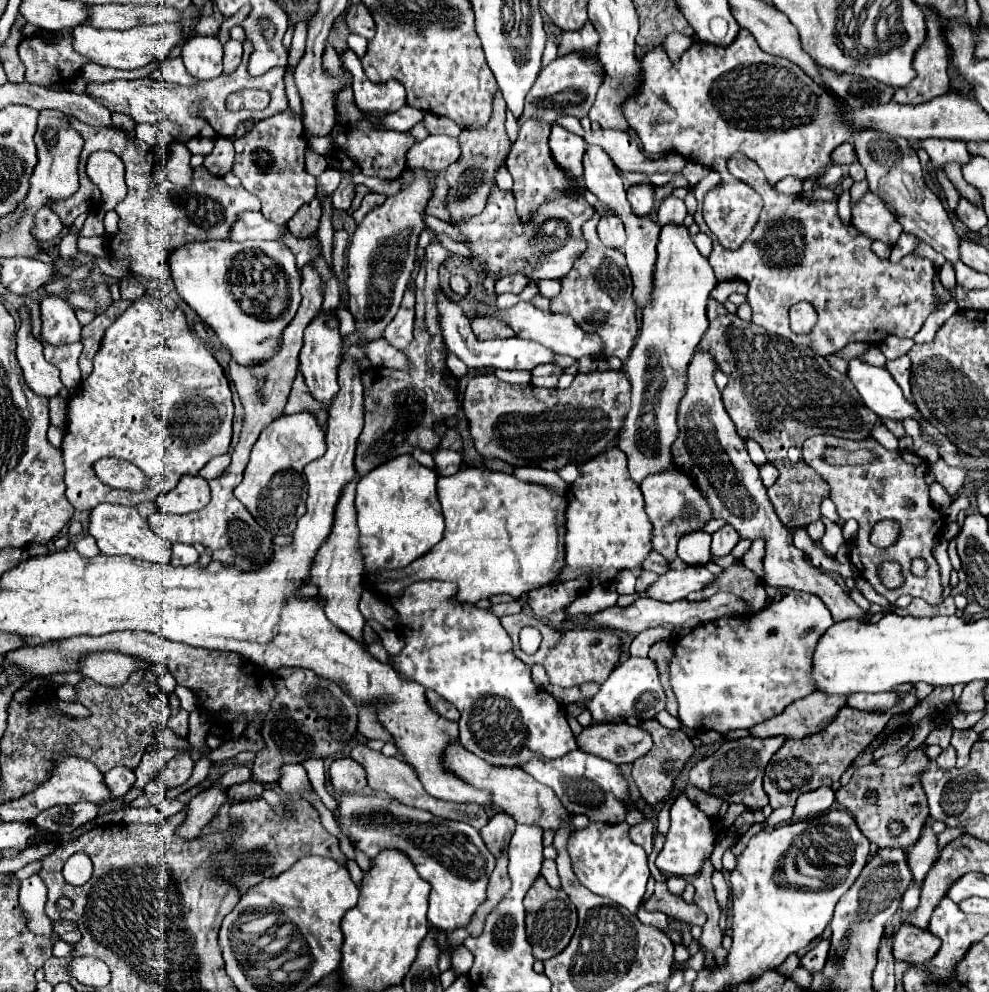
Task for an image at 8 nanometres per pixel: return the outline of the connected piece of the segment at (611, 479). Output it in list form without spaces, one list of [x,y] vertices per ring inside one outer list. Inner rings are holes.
[[[609,448],[593,460],[583,462],[581,476],[571,484],[567,492],[567,534],[565,534],[565,570],[551,586],[531,590],[529,606],[533,614],[551,624],[565,620],[565,608],[583,592],[591,588],[593,582],[611,582],[617,572],[631,570],[635,578],[641,576],[641,566],[647,554],[653,550],[651,534],[653,526],[645,514],[643,494],[639,484],[635,484],[627,470],[627,456]]]

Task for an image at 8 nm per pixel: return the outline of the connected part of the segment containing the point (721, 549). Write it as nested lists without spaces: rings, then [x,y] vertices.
[[[725,526],[721,530],[717,530],[713,534],[713,542],[711,542],[711,554],[715,558],[721,558],[721,556],[727,556],[731,554],[733,546],[739,542],[739,534],[733,530],[733,526]]]

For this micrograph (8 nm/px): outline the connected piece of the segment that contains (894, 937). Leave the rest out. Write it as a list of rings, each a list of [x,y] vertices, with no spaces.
[[[911,924],[901,926],[891,936],[891,954],[899,962],[907,964],[923,964],[933,958],[939,950],[939,938],[929,934],[927,930],[915,928]]]

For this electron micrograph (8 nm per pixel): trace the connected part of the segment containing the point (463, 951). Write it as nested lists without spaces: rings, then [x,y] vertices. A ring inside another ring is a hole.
[[[463,944],[455,946],[455,950],[451,950],[451,968],[453,968],[455,976],[467,974],[471,964],[473,964],[473,956],[471,956],[471,952]]]

